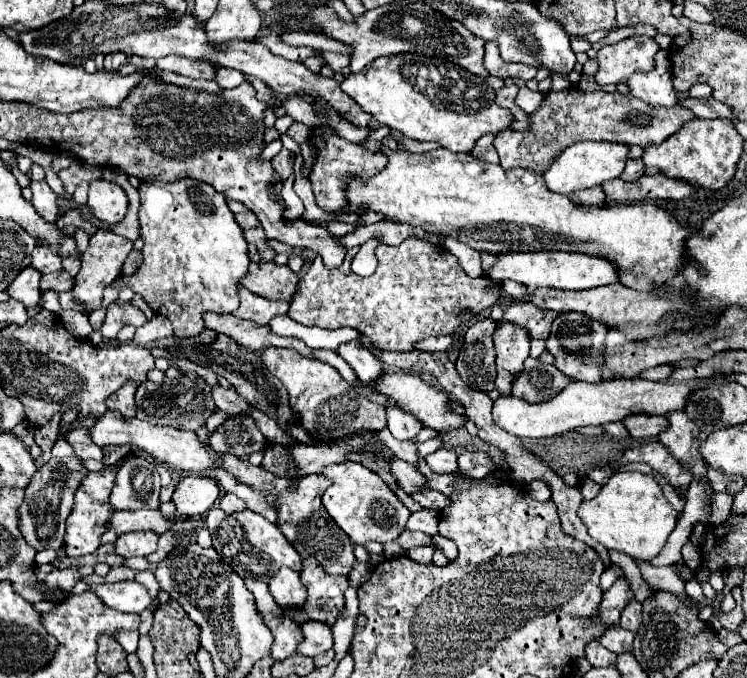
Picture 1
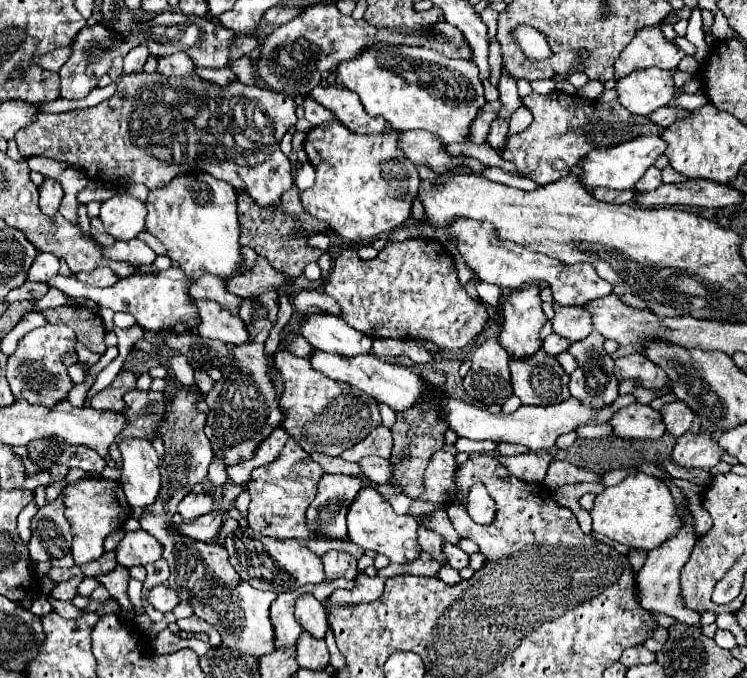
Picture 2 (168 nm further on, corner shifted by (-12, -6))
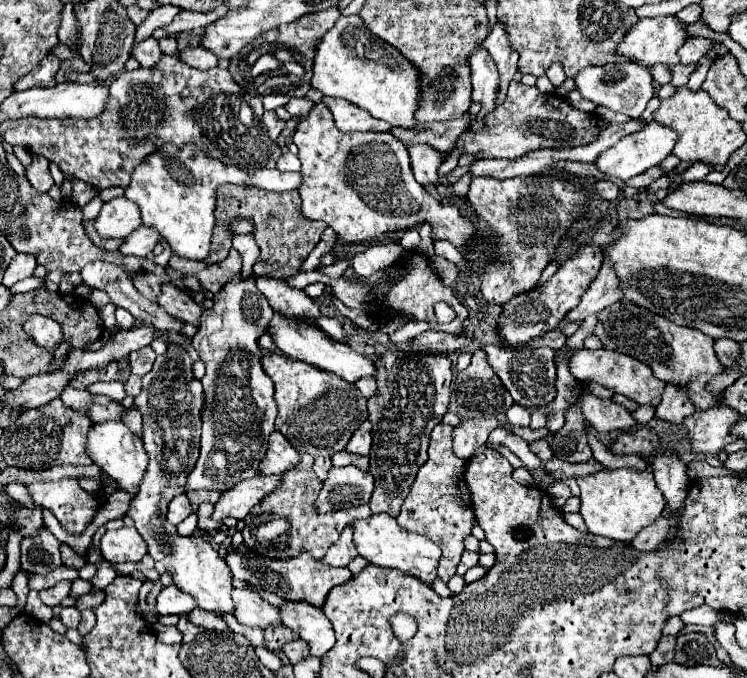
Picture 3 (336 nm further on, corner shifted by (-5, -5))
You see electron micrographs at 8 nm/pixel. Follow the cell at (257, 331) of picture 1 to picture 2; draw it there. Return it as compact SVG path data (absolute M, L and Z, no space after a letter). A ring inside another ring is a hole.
M196 299L194 303L200 315L200 327L198 327L200 337L218 339L230 345L238 345L248 339L248 331L238 315L232 315L228 309L224 309L216 301Z

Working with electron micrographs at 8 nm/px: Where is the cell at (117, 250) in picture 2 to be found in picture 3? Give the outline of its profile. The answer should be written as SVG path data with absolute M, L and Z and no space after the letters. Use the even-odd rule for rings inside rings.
M139 226L133 234L129 234L119 252L125 254L125 256L139 256L139 258L145 258L147 254L153 252L155 244L159 242L159 236L157 236L157 230L149 230L147 226Z

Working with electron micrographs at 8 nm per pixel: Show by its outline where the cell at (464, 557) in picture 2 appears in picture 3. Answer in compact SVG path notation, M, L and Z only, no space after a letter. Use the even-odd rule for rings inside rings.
M463 552L463 556L461 556L461 560L459 560L459 564L457 564L457 574L459 576L463 576L469 568L473 568L475 564L477 564L477 558L479 558L479 554L477 552Z

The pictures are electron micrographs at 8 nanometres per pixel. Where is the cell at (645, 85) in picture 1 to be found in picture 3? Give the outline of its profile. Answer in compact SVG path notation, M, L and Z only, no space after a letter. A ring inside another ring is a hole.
M609 64L609 66L593 66L581 70L581 74L575 80L577 90L581 92L583 98L605 106L615 112L623 112L629 118L637 118L643 114L647 102L653 98L655 88L653 88L653 78L647 68L637 66L637 64Z

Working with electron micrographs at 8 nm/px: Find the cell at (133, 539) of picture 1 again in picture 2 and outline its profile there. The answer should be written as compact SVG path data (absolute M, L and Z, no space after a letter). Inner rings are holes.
M128 531L116 547L116 561L122 567L154 563L162 557L162 545L146 531Z

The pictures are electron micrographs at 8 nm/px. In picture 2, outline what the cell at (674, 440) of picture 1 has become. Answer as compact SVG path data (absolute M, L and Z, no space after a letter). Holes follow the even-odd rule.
M680 399L666 403L660 409L660 415L666 425L666 431L670 431L674 437L686 431L700 429L700 419L696 419L696 413L686 403L680 403Z

